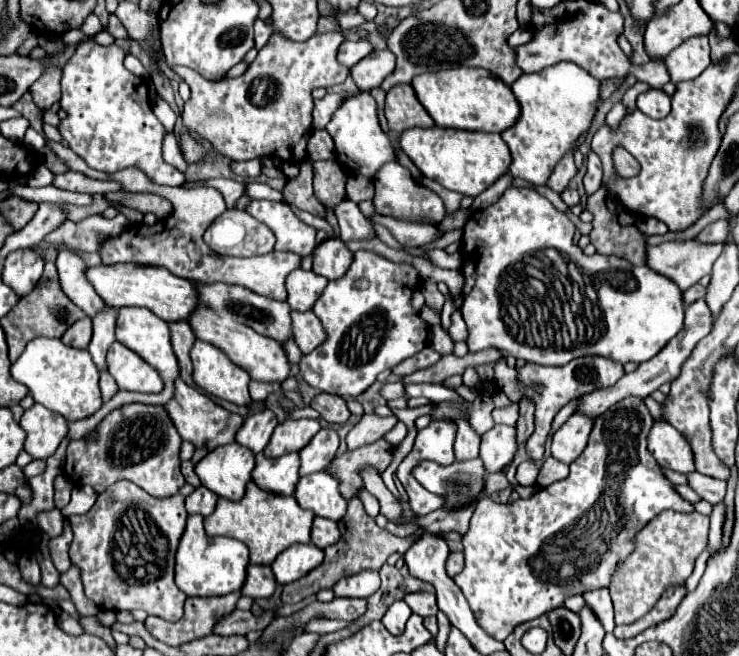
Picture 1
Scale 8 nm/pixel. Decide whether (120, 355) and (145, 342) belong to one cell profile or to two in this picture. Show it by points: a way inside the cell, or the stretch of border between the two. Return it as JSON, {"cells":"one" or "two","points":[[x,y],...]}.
{"cells":"two","points":[[116,340],[135,351],[135,353],[138,353],[149,365],[152,365],[159,372],[164,381],[164,389],[161,393],[157,394]]}

